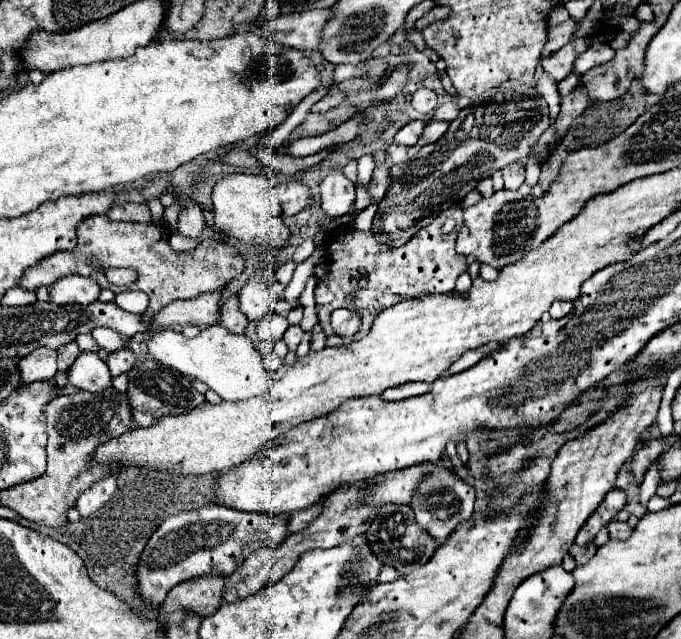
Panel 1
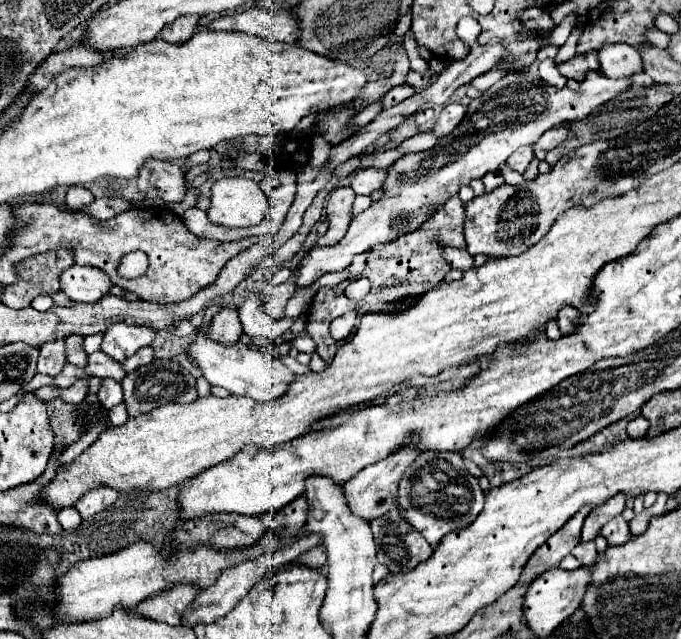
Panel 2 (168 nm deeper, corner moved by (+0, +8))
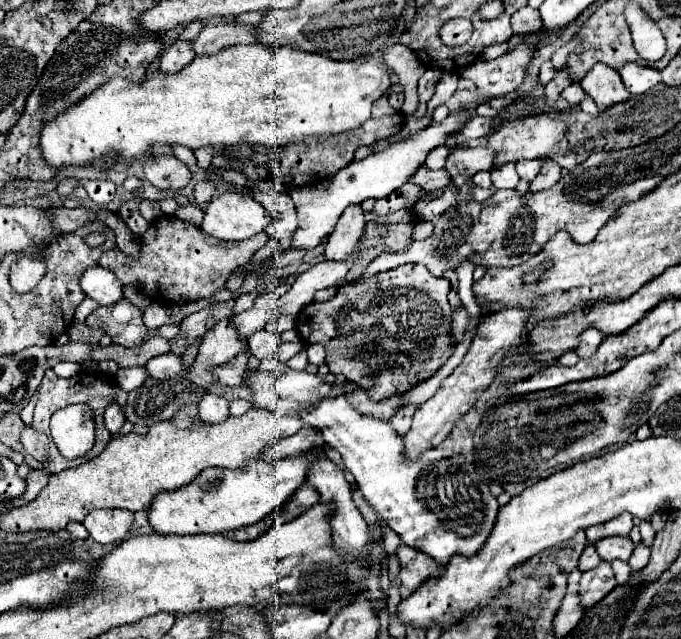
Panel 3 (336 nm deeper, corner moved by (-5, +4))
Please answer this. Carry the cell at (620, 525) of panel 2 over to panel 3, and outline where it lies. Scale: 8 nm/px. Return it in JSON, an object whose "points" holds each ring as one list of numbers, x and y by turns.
{"points":[[611,536,611,538,605,538,605,540,599,540,595,544,599,556,603,556,603,560,613,560,613,558,619,558,619,560,629,560,631,552,633,552,633,542,629,536,625,538,619,538,619,536]]}

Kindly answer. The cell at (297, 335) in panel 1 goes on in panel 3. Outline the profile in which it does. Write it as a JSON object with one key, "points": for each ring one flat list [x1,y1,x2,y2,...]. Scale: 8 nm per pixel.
{"points":[[309,344,307,354,309,354,309,362,315,366,319,366,325,360,325,348,321,344]]}

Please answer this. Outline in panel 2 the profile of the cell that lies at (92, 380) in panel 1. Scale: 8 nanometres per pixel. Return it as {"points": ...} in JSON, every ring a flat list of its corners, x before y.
{"points":[[110,378,102,380,102,388,98,392,98,398,106,410,112,410,114,406,118,406,122,402,122,386]]}

